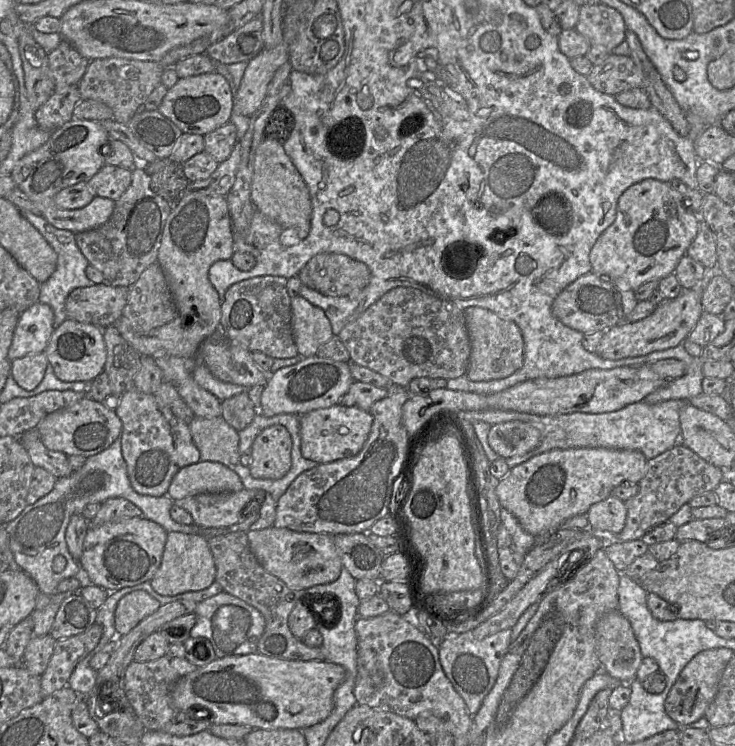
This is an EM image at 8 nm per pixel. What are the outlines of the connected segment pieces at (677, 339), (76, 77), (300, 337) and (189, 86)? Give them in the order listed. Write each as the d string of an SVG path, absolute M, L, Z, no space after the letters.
M702 285L683 289L676 298L664 300L657 305L649 316L635 322L623 322L605 330L596 354L604 359L619 360L646 355L682 344L704 313L701 306L701 295Z
M63 39L58 47L47 55L55 90L78 85L90 62Z
M298 295L291 299L291 320L298 354L304 358L316 355L318 349L334 336L331 323L325 312L302 296Z
M217 72L179 79L168 90L157 111L185 134L205 136L230 122L234 94L227 80Z

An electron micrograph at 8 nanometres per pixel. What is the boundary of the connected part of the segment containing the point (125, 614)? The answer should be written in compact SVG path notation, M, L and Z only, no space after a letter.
M144 590L123 596L115 609L115 630L118 636L129 633L144 618L161 607L158 600Z

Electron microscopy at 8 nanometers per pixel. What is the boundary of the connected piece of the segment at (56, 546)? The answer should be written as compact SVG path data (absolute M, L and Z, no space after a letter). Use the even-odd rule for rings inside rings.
M120 437L106 450L87 458L85 464L71 475L57 479L53 489L37 502L28 505L14 520L5 524L9 546L18 567L28 574L43 594L52 596L58 584L69 577L80 577L82 570L79 562L69 552L65 532L73 515L80 514L90 503L102 503L109 498L120 497L129 500L142 510L142 516L162 526L168 533L200 533L202 527L195 524L184 525L174 521L170 509L175 503L169 496L160 497L139 494L131 485L127 465L122 455ZM56 556L66 559L62 572L53 571Z

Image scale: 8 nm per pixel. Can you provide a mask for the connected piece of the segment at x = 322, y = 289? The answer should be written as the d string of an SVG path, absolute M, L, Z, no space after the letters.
M319 253L306 265L314 289L325 296L340 297L357 293L370 281L366 264L343 254Z

